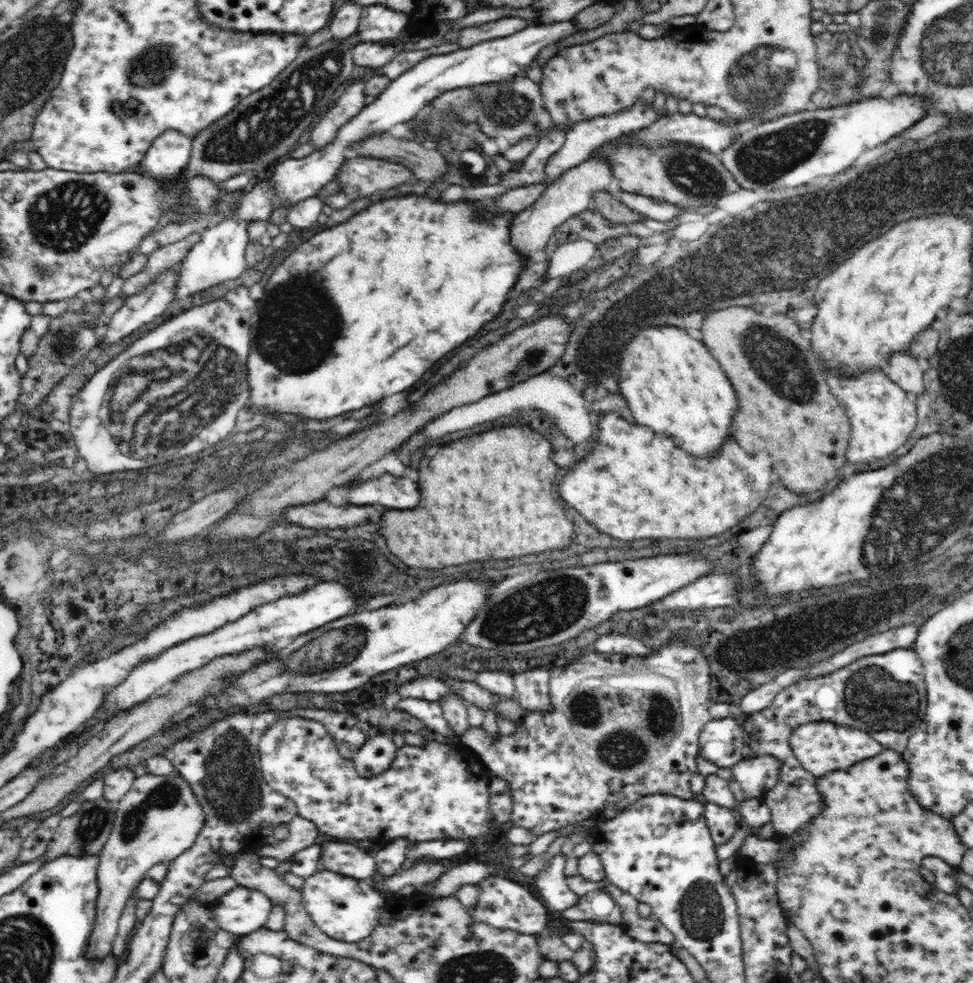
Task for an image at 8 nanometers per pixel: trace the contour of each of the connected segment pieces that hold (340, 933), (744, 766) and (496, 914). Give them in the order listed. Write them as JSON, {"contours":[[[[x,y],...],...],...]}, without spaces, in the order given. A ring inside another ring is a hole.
{"contours":[[[[321,868],[306,878],[299,891],[304,908],[313,918],[316,927],[330,938],[342,942],[360,942],[363,938],[370,936],[386,915],[382,909],[385,898],[380,891],[366,880],[344,876],[330,870]]],[[[760,755],[741,760],[731,768],[735,781],[746,793],[746,799],[763,797],[780,779],[781,760],[772,755]]],[[[496,874],[488,875],[477,882],[476,904],[467,911],[472,921],[490,925],[496,929],[515,930],[522,934],[541,935],[548,929],[548,908],[528,889],[514,880],[505,879]]]]}

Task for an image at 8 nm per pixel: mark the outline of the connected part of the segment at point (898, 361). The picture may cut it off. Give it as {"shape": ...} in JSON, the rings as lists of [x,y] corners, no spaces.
{"shape":[[[896,352],[890,354],[888,365],[882,370],[902,390],[908,392],[912,397],[924,392],[923,372],[918,364],[917,358],[907,352]]]}

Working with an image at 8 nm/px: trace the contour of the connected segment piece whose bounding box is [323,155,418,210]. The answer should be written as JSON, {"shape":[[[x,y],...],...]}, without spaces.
{"shape":[[[354,155],[346,158],[336,179],[341,185],[341,191],[325,197],[323,201],[325,205],[334,210],[344,209],[360,197],[371,198],[373,196],[376,198],[382,194],[382,190],[400,186],[404,182],[416,183],[418,181],[413,171],[402,164],[395,164],[394,161],[381,160],[380,158],[363,158],[363,156],[356,157]]]}

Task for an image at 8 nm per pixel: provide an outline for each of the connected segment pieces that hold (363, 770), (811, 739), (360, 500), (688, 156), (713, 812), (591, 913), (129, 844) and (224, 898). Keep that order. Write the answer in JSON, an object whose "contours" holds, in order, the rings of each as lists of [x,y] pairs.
{"contours":[[[[380,734],[366,740],[353,756],[358,775],[366,779],[374,779],[382,772],[392,767],[398,747],[392,741],[391,735]]],[[[808,722],[792,731],[789,738],[790,746],[801,766],[814,777],[820,778],[855,766],[868,758],[878,756],[883,746],[863,730],[851,726],[838,726],[833,722]]],[[[382,474],[380,478],[372,478],[360,484],[347,485],[348,496],[352,504],[378,504],[386,508],[414,508],[420,504],[420,488],[416,482],[408,478],[396,478],[391,474]]],[[[623,135],[622,138],[622,141],[618,138],[612,143],[603,144],[591,155],[605,158],[611,164],[614,177],[622,191],[663,200],[688,210],[704,204],[716,206],[720,198],[741,189],[718,156],[708,153],[708,150],[687,143],[646,148],[630,141],[629,135]]],[[[711,802],[703,805],[704,817],[706,817],[712,840],[718,845],[732,838],[733,832],[741,826],[741,814],[737,810]]],[[[604,889],[591,891],[578,899],[574,906],[563,910],[562,916],[569,921],[594,921],[598,923],[610,922],[606,915],[611,908],[618,908],[609,893]]],[[[144,772],[134,779],[130,790],[117,802],[114,826],[98,854],[96,920],[88,938],[86,957],[103,959],[111,950],[125,904],[147,872],[162,862],[170,862],[193,845],[204,826],[205,814],[190,785],[177,772],[157,776]]],[[[236,887],[218,897],[209,912],[220,929],[243,937],[265,927],[272,907],[263,892]]]]}

